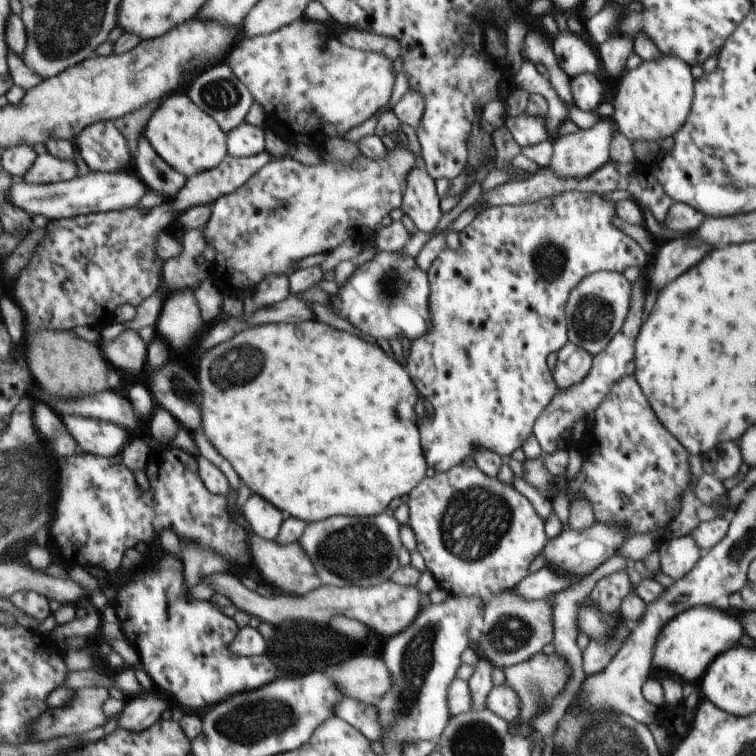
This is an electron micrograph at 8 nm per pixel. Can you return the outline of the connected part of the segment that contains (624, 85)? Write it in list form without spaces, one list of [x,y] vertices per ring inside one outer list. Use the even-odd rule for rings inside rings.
[[[664,55],[658,60],[643,61],[638,68],[628,70],[618,78],[611,119],[628,141],[656,141],[674,136],[692,111],[695,96],[694,78],[688,63],[676,55]]]

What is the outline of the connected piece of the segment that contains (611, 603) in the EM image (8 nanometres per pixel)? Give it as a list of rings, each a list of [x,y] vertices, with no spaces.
[[[625,570],[602,578],[588,598],[596,603],[605,613],[616,613],[621,608],[622,600],[631,592],[629,575]]]

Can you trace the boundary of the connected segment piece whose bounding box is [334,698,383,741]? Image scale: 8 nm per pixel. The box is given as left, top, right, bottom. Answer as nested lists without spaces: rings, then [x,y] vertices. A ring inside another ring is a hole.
[[[344,698],[336,704],[334,716],[348,722],[369,741],[380,741],[383,731],[378,723],[377,709],[374,705],[366,706],[358,700]]]

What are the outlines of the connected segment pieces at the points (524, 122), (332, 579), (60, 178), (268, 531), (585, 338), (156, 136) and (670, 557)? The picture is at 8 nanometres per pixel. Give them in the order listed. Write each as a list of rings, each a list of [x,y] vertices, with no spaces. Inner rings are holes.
[[[522,113],[516,118],[508,117],[505,127],[520,147],[532,147],[550,139],[544,129],[544,120],[545,118],[529,117]]]
[[[386,513],[374,517],[334,516],[330,519],[306,524],[297,544],[313,562],[316,577],[322,585],[372,587],[387,582],[399,568],[399,551],[403,548],[399,538],[399,523]]]
[[[48,152],[39,156],[25,180],[30,183],[48,185],[75,180],[78,174],[80,174],[80,168],[74,159],[62,159]]]
[[[250,496],[240,514],[246,519],[252,532],[258,534],[259,538],[266,538],[266,541],[276,540],[281,525],[285,523],[285,515],[281,510],[262,500],[260,496]]]
[[[599,271],[585,277],[570,292],[568,306],[565,308],[568,342],[584,348],[593,358],[605,351],[628,318],[633,297],[630,284],[623,274],[618,272]]]
[[[175,92],[162,102],[150,120],[145,136],[168,165],[184,177],[211,170],[229,155],[228,136],[208,114],[184,96],[184,92]]]
[[[690,536],[662,541],[658,548],[659,572],[674,580],[683,578],[701,558],[701,553]]]

